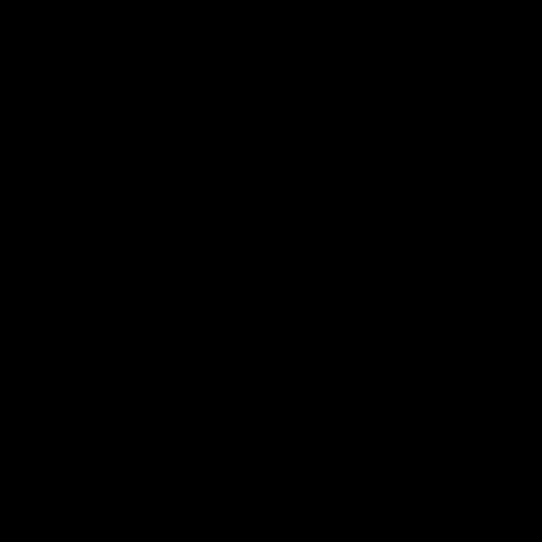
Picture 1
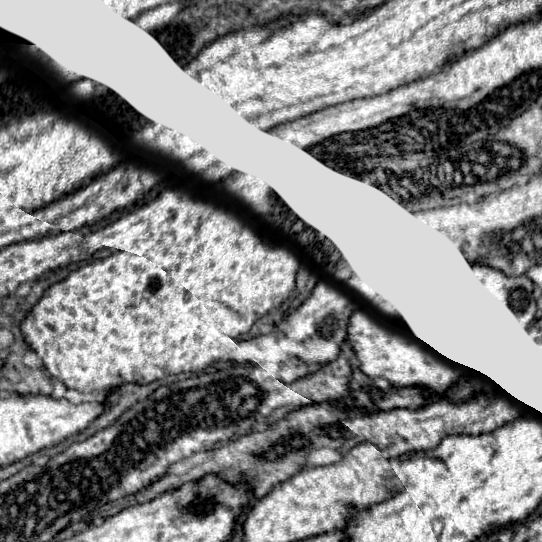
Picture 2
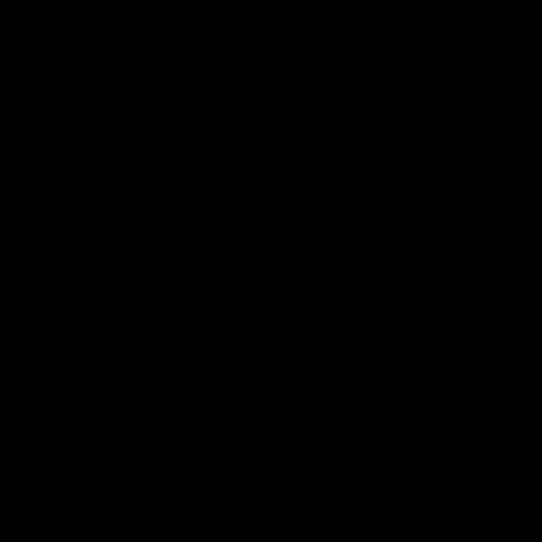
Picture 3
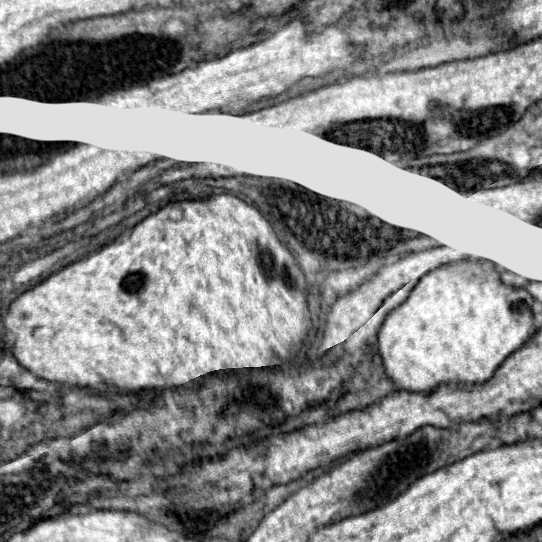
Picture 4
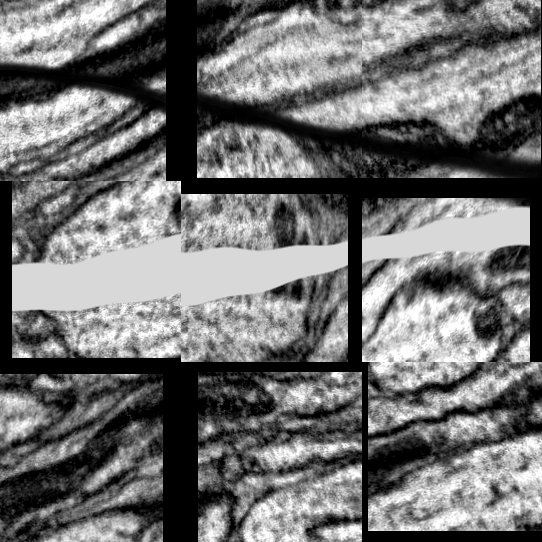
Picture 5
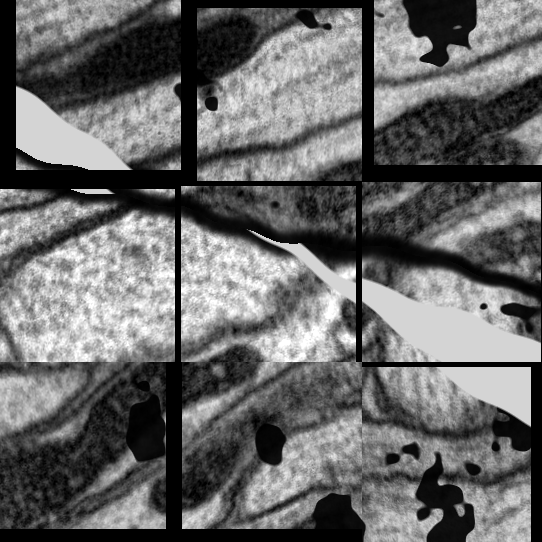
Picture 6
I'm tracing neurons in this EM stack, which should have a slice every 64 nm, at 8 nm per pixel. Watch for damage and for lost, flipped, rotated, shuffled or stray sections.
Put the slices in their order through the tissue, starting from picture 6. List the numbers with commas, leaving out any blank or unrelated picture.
6, 2, 5, 4

